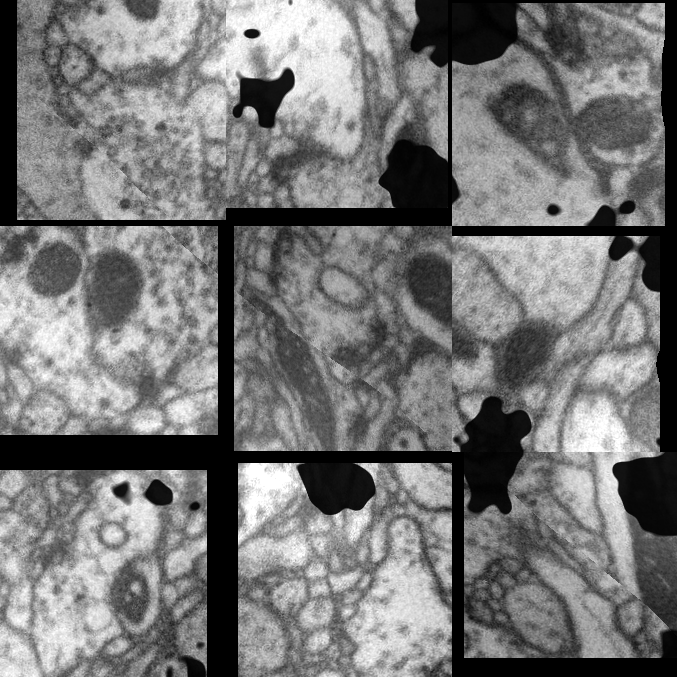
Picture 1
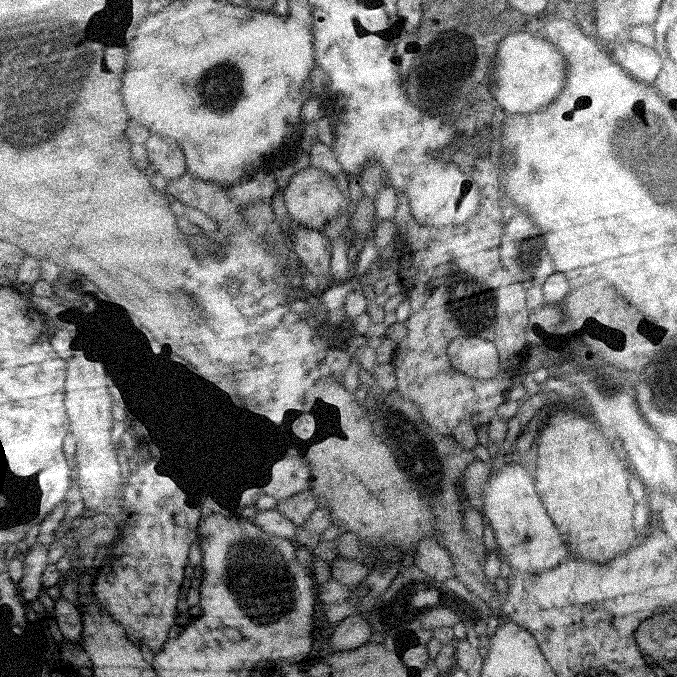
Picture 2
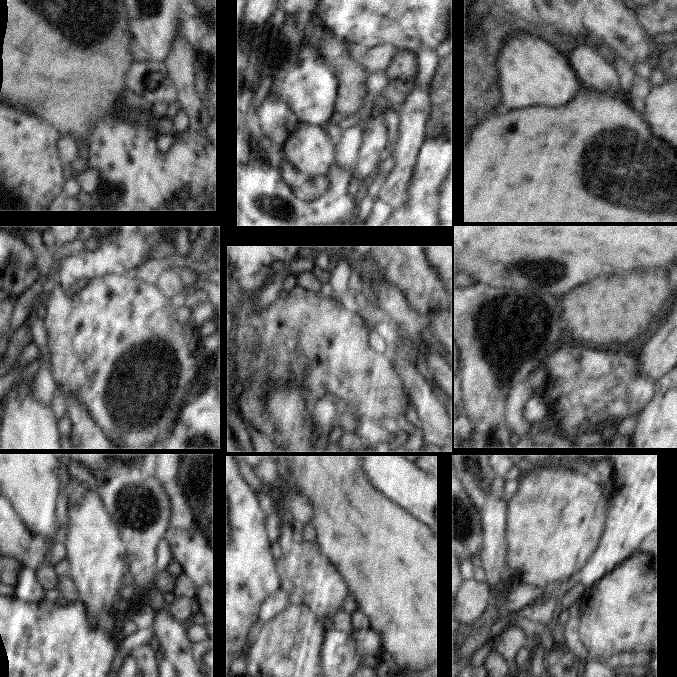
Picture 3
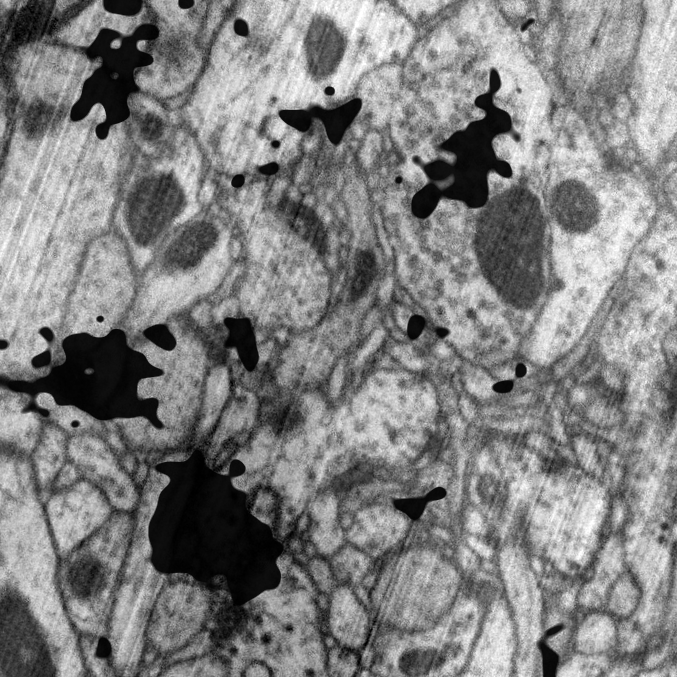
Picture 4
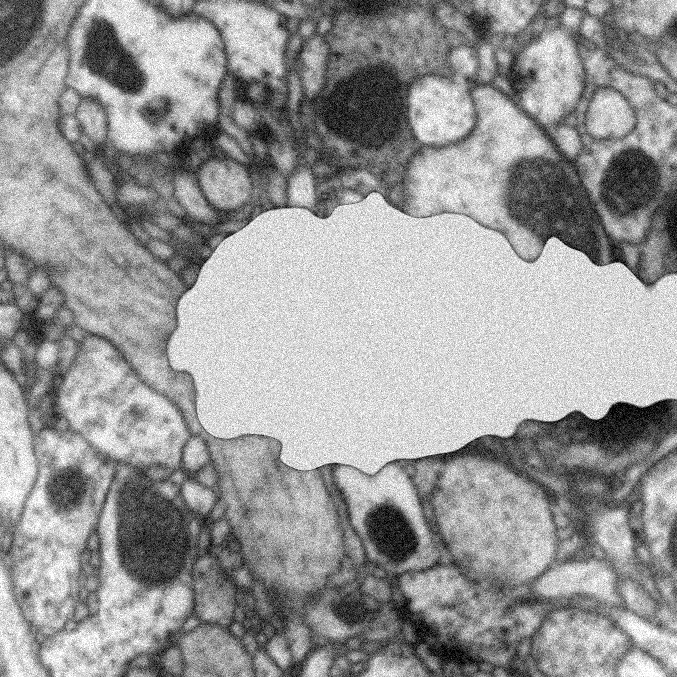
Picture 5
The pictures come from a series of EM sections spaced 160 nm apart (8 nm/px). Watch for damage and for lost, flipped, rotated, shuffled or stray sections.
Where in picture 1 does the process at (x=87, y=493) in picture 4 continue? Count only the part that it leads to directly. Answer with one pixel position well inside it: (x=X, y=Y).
(x=574, y=486)

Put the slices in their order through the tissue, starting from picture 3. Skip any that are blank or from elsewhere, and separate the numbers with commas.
3, 5, 2, 1, 4

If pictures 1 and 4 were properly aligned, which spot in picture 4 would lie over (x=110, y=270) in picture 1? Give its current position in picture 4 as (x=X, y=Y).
(x=514, y=217)

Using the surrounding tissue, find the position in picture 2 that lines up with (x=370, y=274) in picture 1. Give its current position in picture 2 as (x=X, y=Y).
(x=497, y=329)

